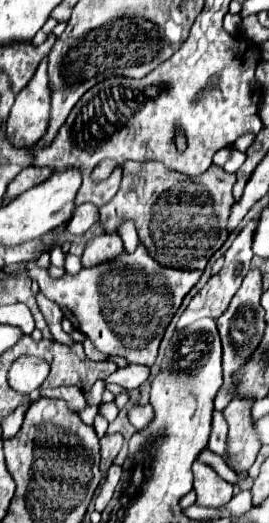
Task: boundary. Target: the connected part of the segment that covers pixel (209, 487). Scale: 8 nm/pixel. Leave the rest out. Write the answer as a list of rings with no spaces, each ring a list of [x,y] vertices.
[[[193,463],[195,475],[195,505],[199,507],[223,507],[233,497],[233,485],[221,479],[209,465]]]

